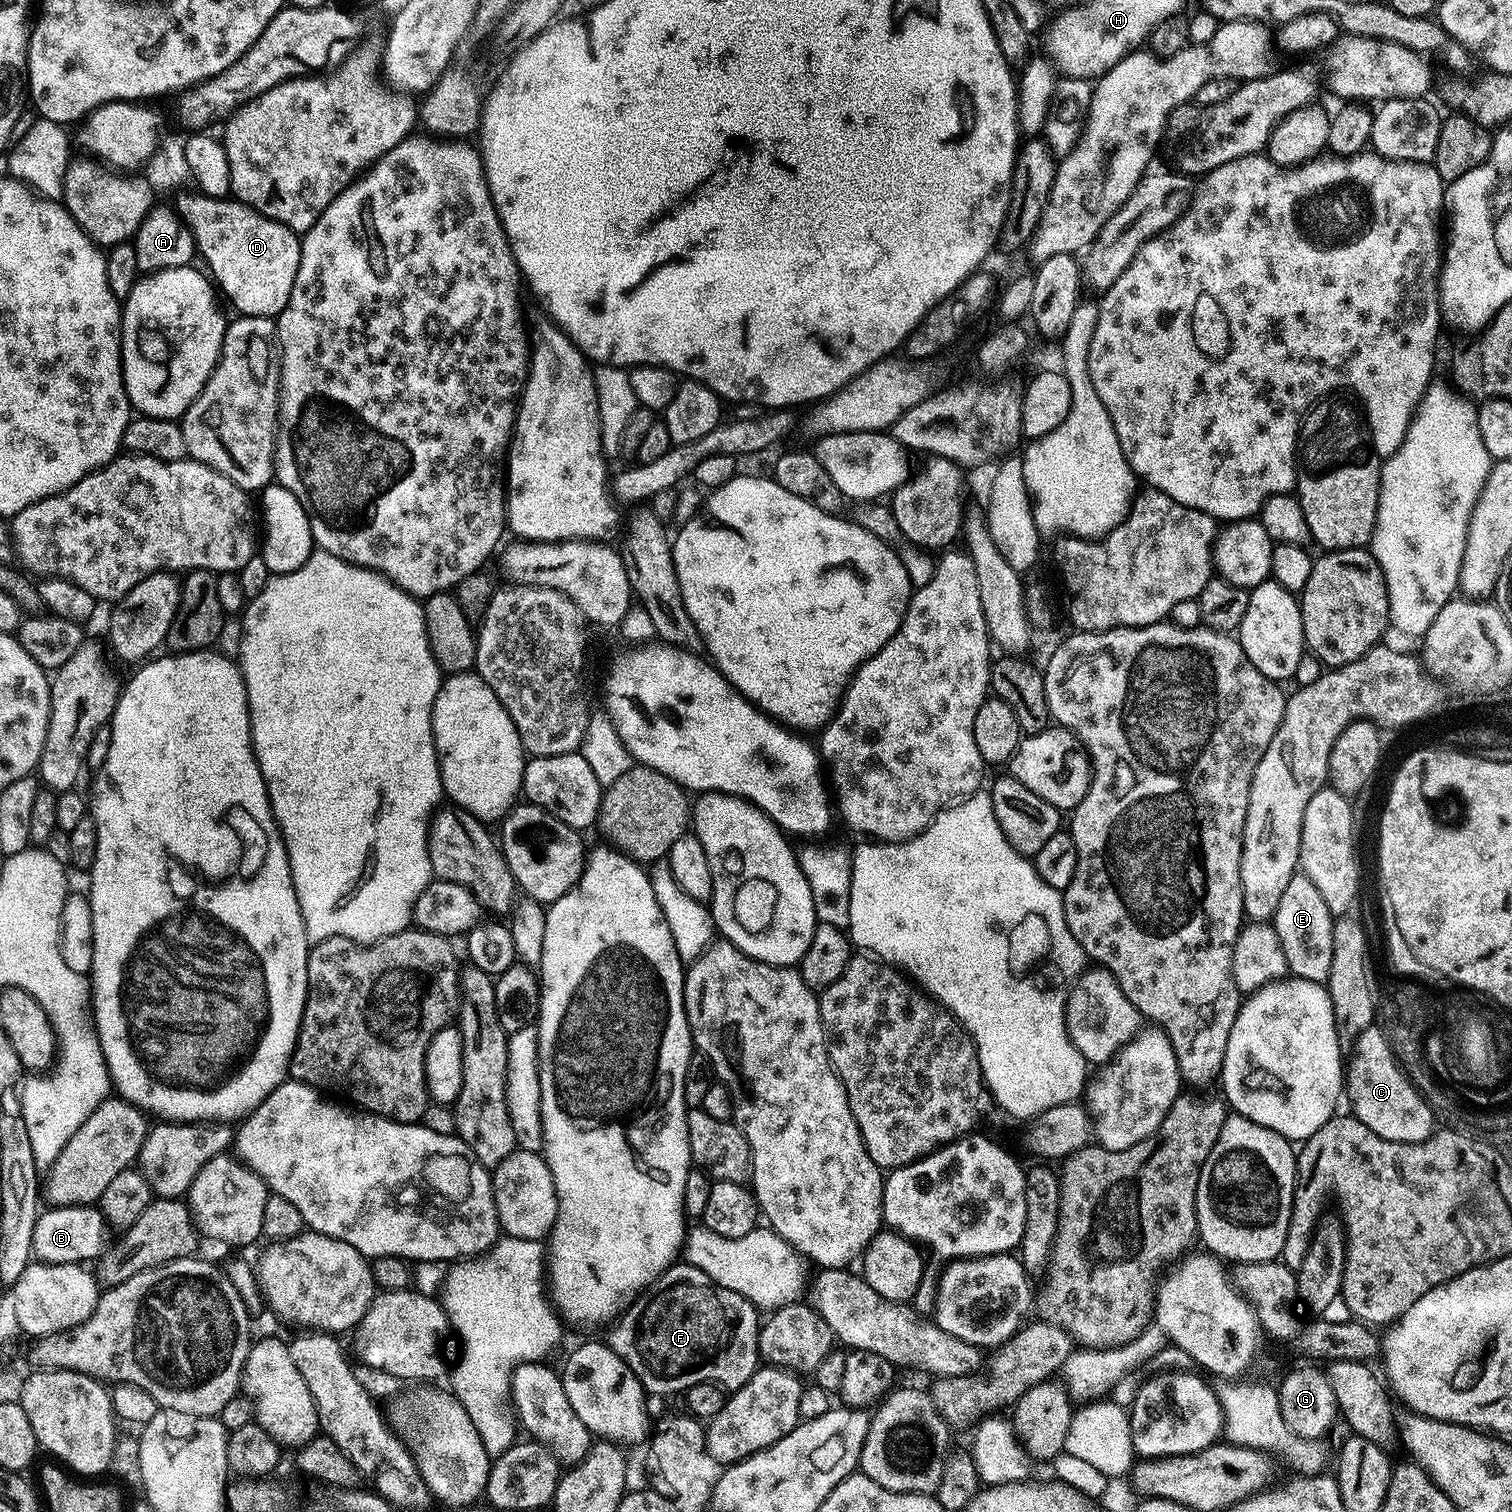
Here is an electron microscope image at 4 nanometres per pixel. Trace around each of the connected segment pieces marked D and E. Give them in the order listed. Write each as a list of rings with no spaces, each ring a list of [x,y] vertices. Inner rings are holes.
[[[197,194],[180,196],[174,202],[196,236],[199,255],[204,255],[211,279],[219,282],[223,276],[237,272],[237,276],[222,281],[218,288],[221,293],[232,291],[228,296],[230,303],[236,304],[240,300],[239,315],[279,316],[290,302],[294,278],[300,269],[301,237],[297,232],[255,212],[249,204],[241,204],[235,198],[215,200],[212,196]],[[239,288],[240,296],[236,293]]]
[[[1303,874],[1290,878],[1290,886],[1278,902],[1278,910],[1271,918],[1271,926],[1282,942],[1282,954],[1286,954],[1286,966],[1297,980],[1309,980],[1315,984],[1327,985],[1330,964],[1333,961],[1333,914],[1326,906],[1322,894],[1318,894],[1314,882]]]

